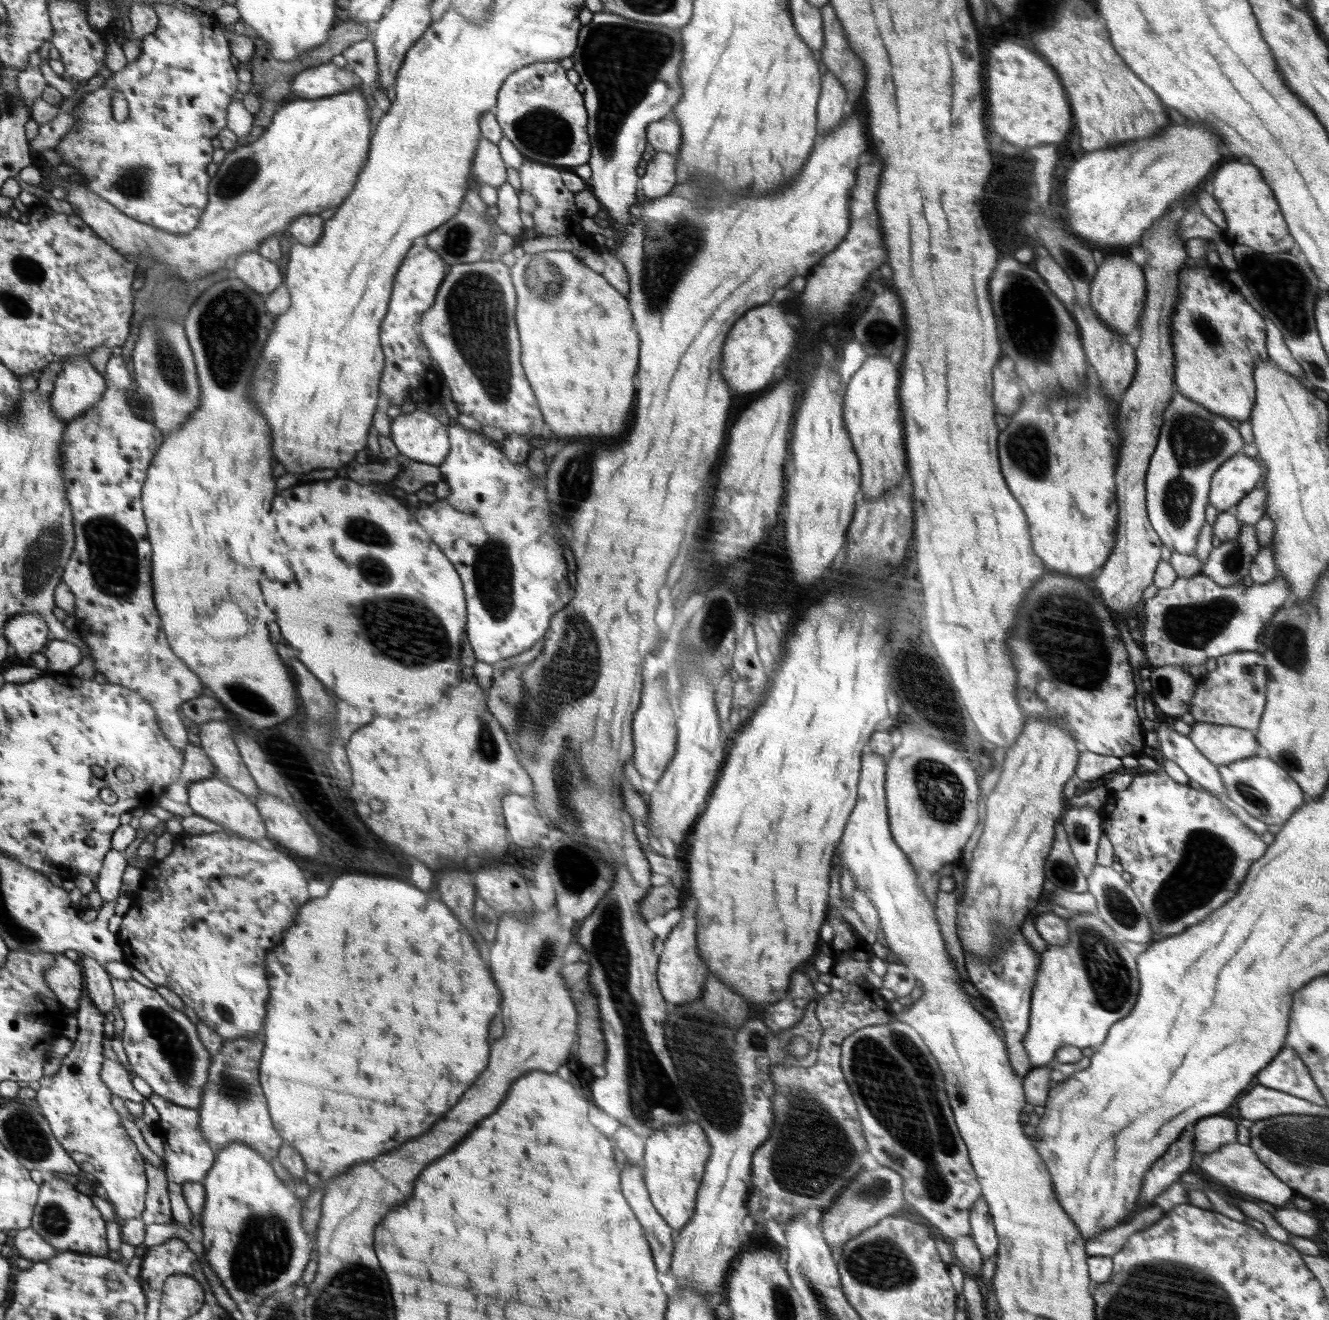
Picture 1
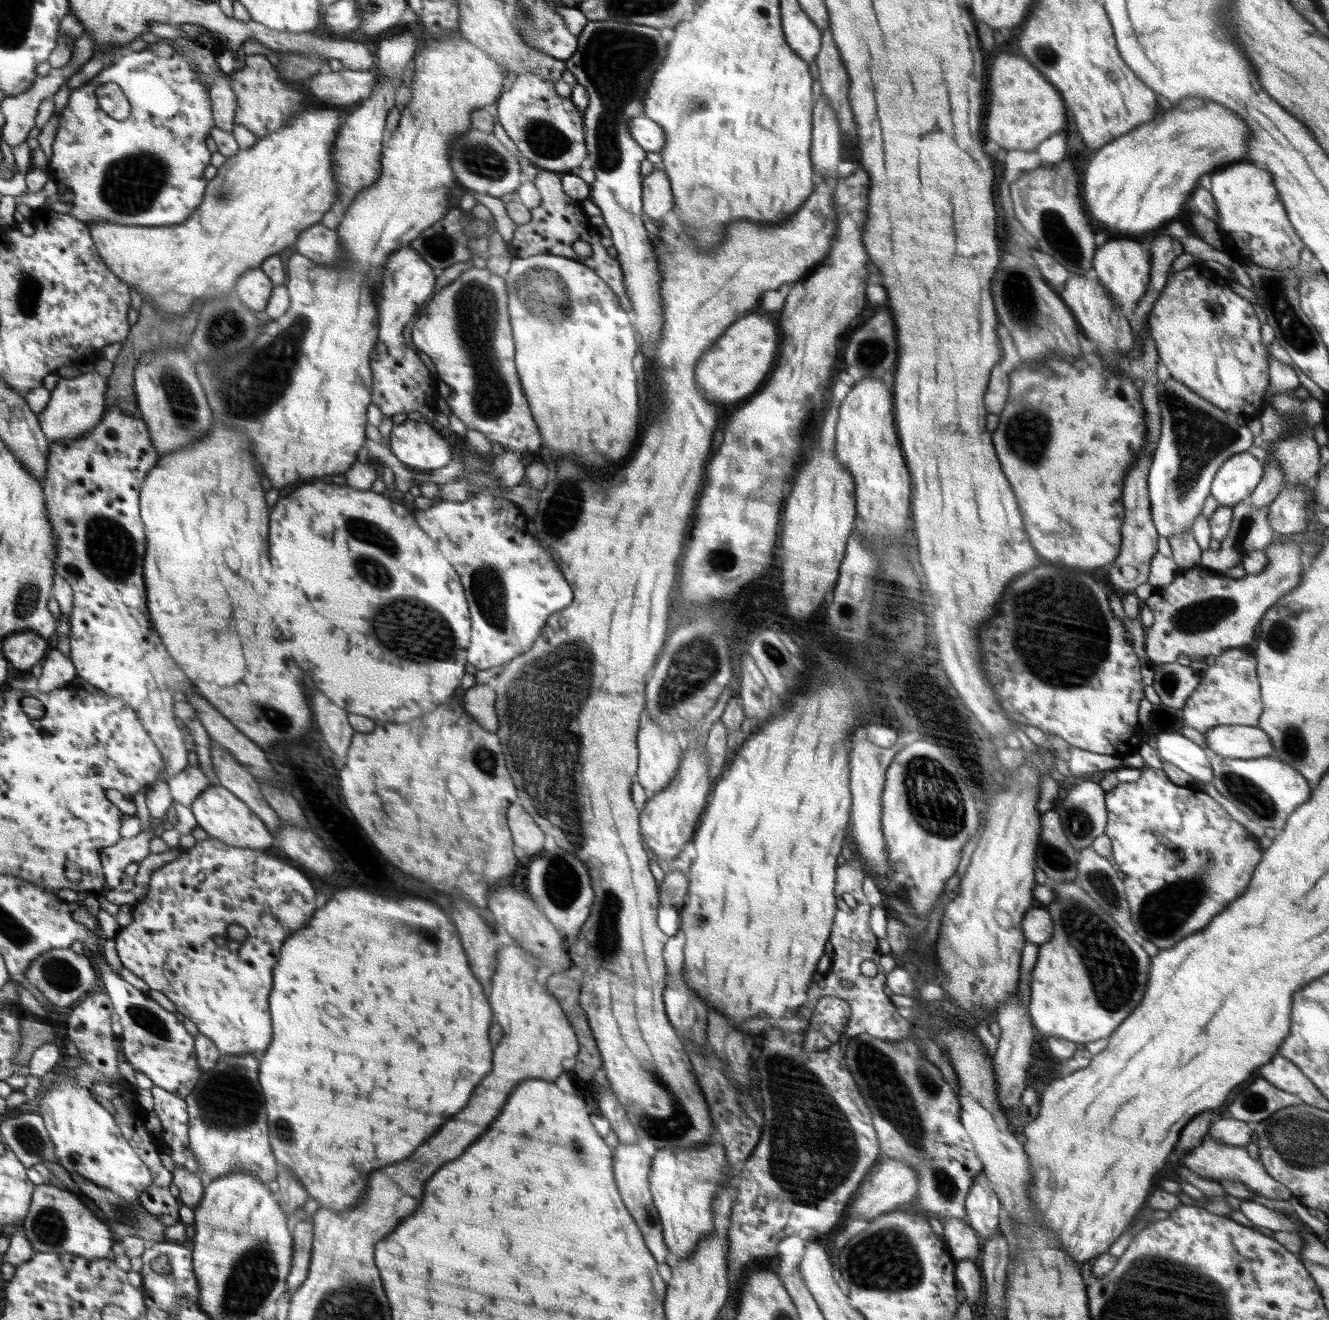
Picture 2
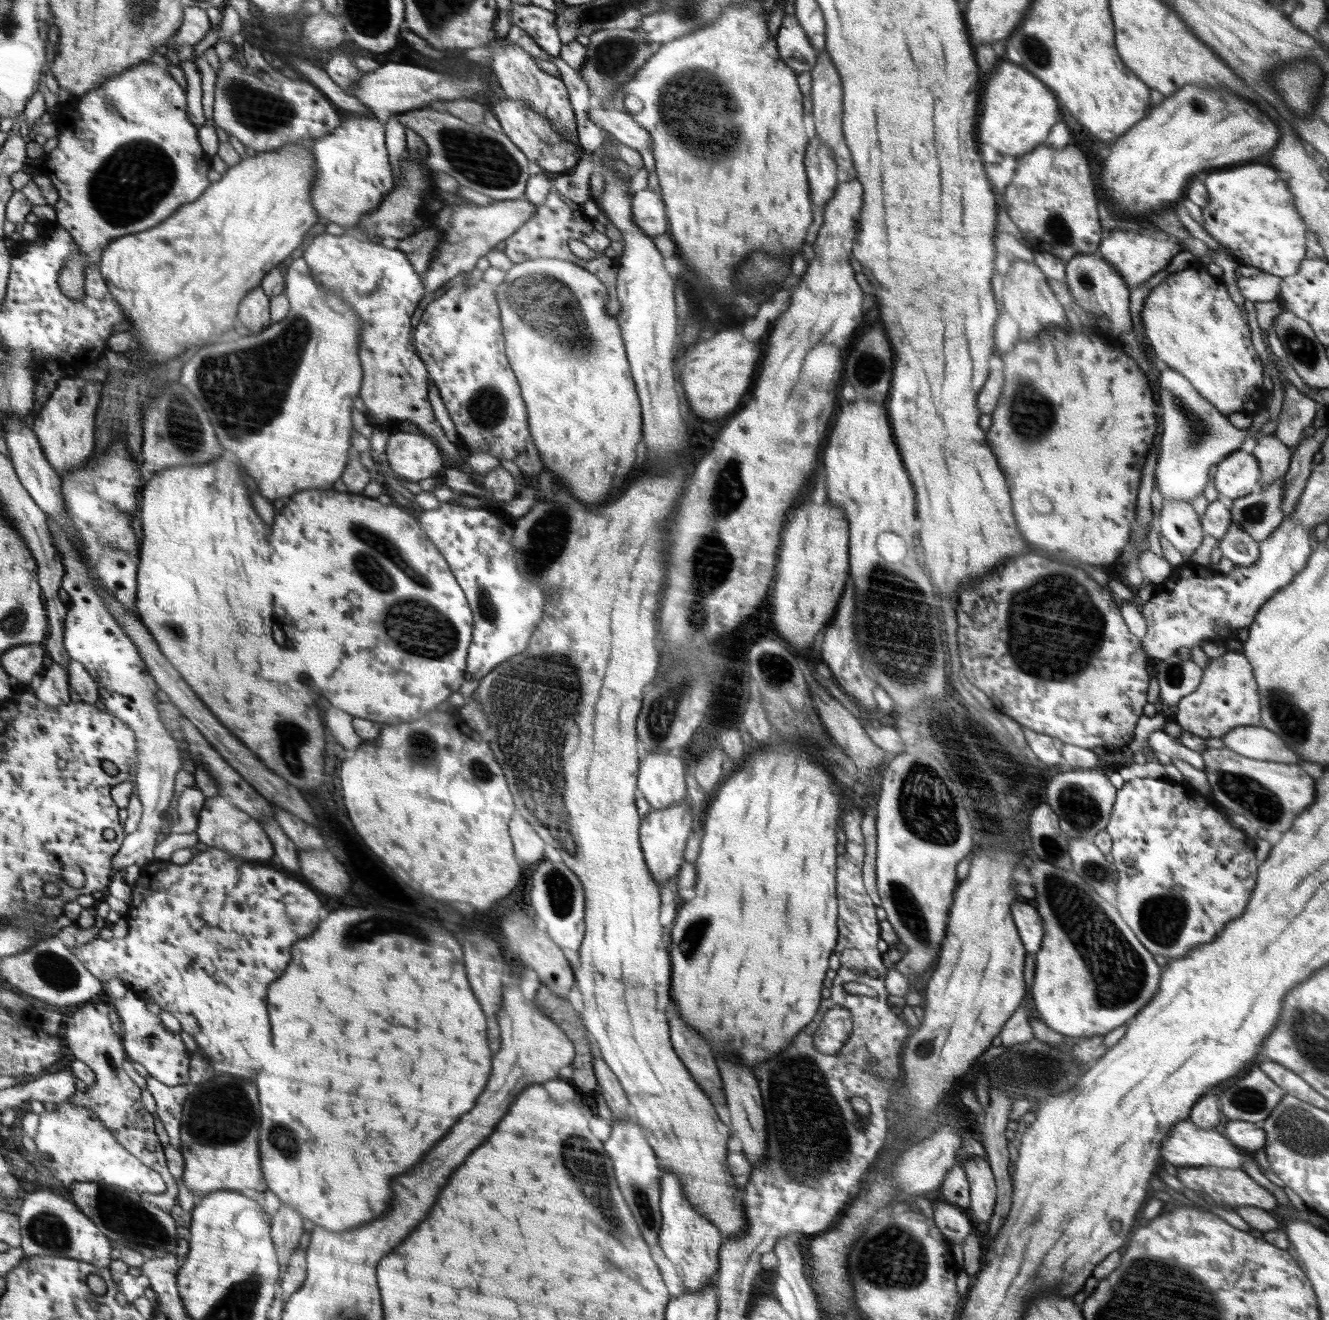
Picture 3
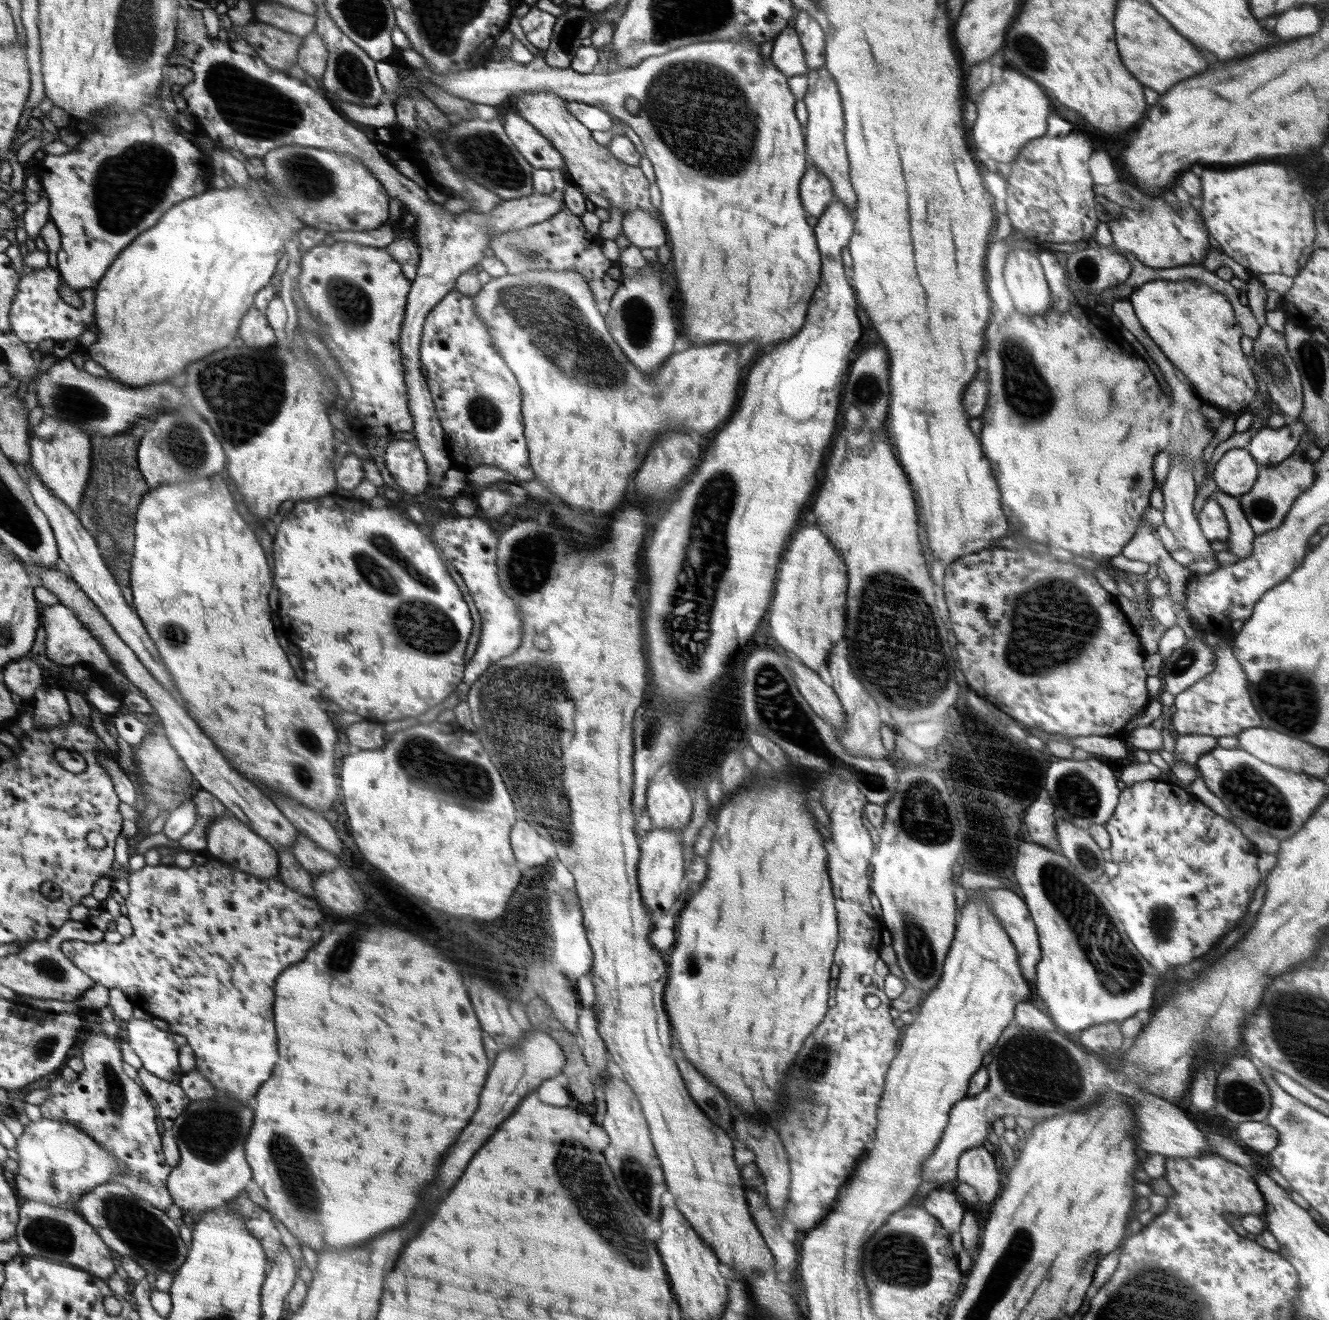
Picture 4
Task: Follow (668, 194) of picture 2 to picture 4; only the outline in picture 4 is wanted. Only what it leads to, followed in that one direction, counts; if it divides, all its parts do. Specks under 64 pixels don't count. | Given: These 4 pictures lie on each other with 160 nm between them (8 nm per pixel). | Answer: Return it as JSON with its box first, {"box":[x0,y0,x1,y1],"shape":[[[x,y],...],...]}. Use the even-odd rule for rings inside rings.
{"box":[622,210,669,249],"shape":[[[643,210],[626,212],[622,224],[622,234],[630,240],[632,246],[639,249],[658,248],[669,245],[665,225],[658,218],[650,216]]]}

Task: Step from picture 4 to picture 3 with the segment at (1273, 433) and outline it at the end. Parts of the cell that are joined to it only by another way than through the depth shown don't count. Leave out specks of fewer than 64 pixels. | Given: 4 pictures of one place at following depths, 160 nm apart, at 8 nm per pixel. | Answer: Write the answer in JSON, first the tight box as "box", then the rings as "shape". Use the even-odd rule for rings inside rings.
{"box":[1251,435,1294,488],"shape":[[[1272,435],[1259,436],[1251,452],[1259,462],[1261,472],[1257,488],[1264,488],[1283,478],[1288,470],[1294,449],[1287,447]]]}

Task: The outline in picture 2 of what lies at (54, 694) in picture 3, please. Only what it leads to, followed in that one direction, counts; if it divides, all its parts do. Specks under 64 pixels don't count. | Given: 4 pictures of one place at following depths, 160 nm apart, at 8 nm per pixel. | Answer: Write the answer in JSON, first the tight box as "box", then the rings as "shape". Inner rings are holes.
{"box":[37,648,78,692],"shape":[[[55,648],[50,651],[49,657],[42,663],[42,674],[37,679],[37,688],[40,692],[50,692],[71,684],[78,678],[75,664],[62,651]]]}

